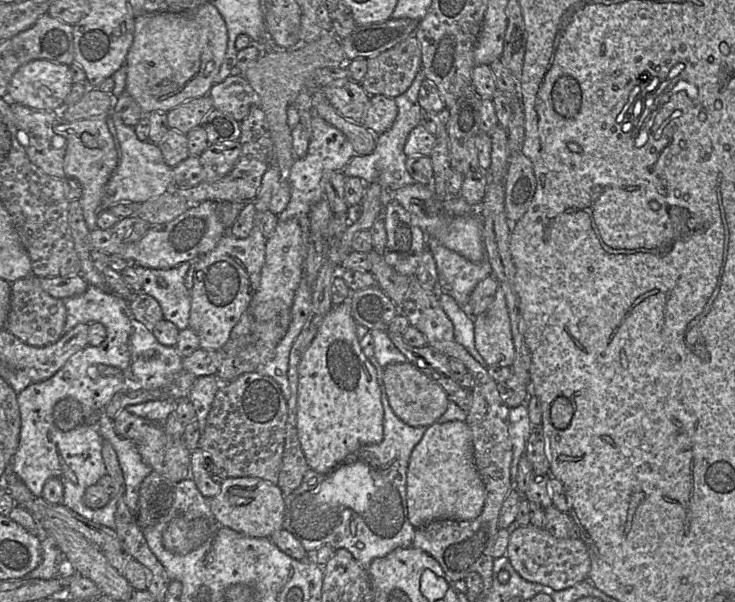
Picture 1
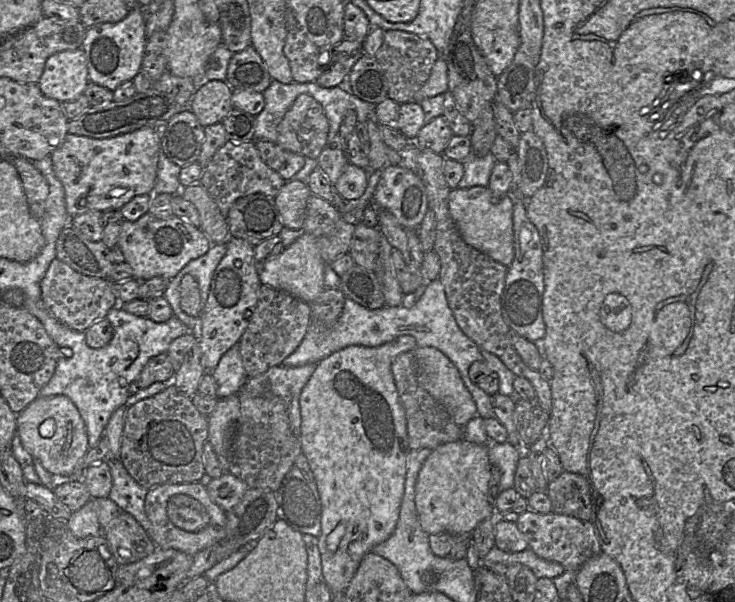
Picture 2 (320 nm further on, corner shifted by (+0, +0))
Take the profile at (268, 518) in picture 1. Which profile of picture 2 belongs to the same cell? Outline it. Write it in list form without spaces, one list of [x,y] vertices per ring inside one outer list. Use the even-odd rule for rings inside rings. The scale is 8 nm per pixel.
[[[224,472],[222,476],[211,479],[206,490],[211,500],[227,512],[236,506],[249,487],[234,475]]]

